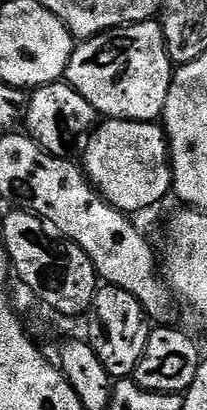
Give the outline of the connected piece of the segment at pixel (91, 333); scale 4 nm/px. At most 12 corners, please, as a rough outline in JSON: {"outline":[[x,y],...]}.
{"outline":[[120,287],[96,289],[85,336],[111,378],[133,378],[152,322]]}

